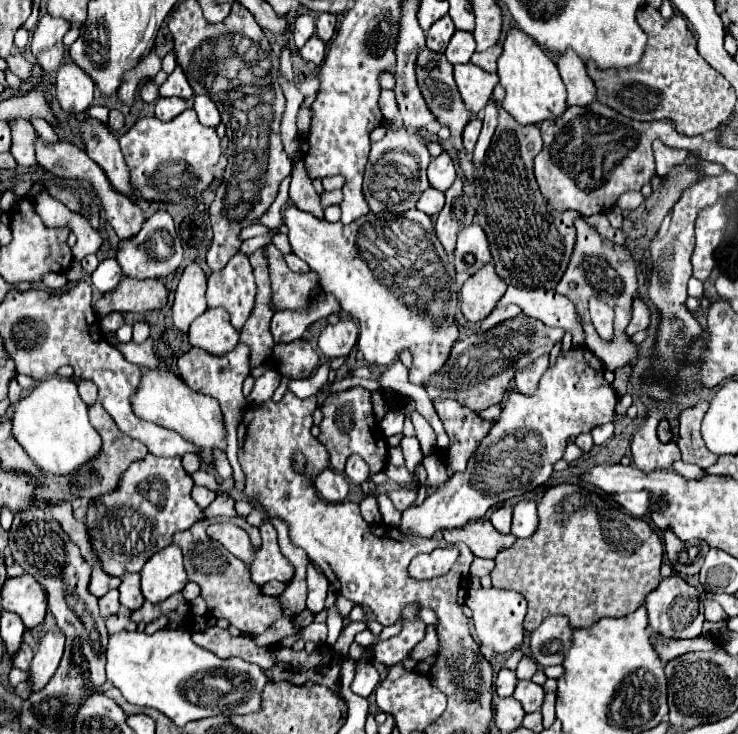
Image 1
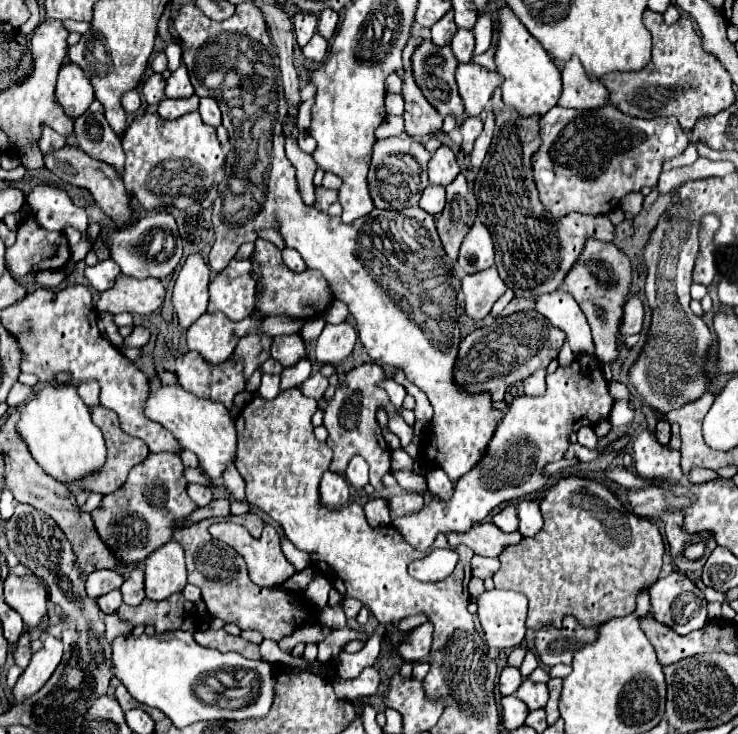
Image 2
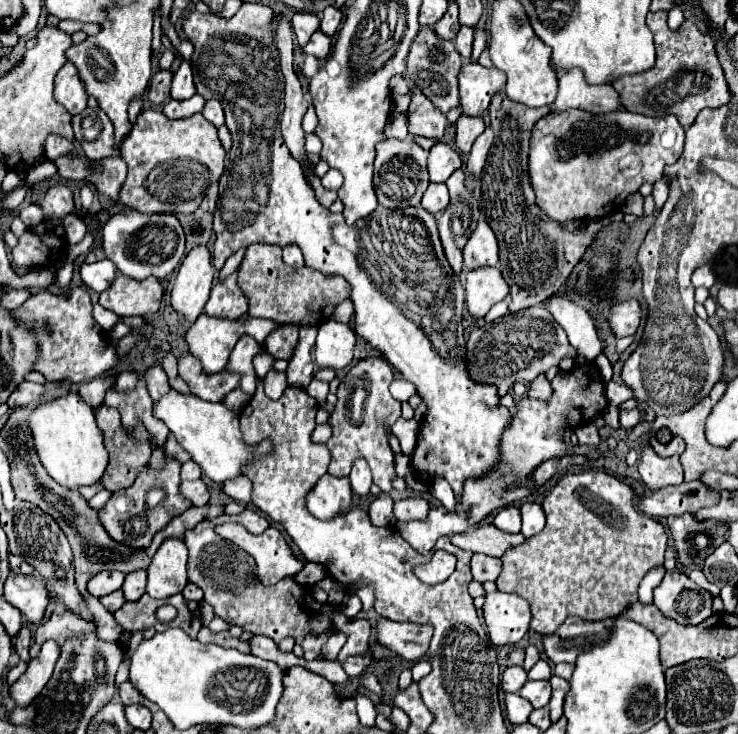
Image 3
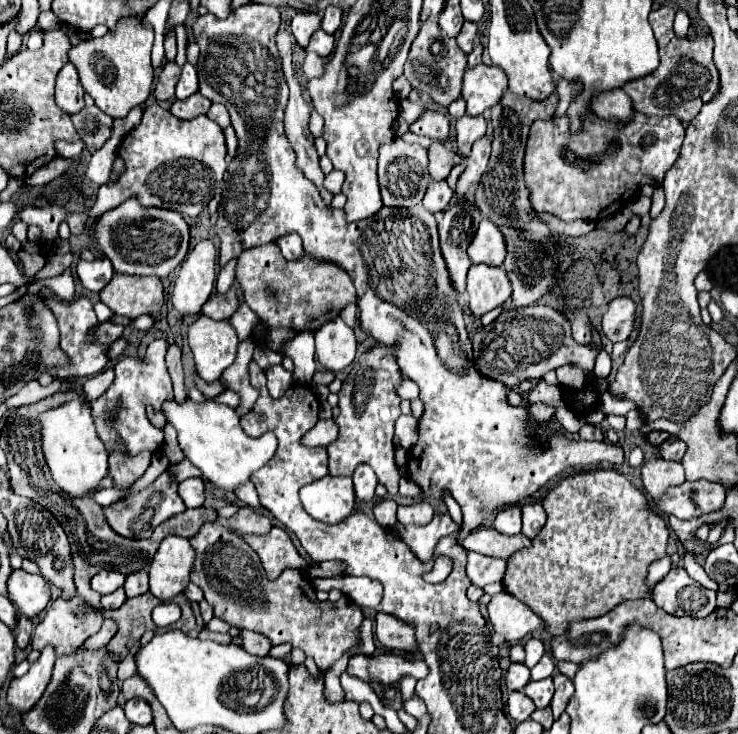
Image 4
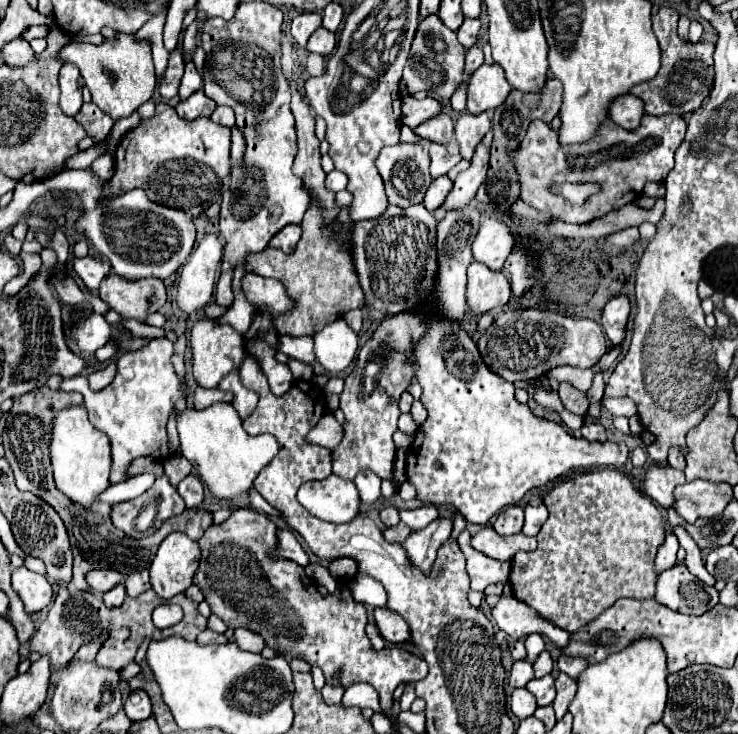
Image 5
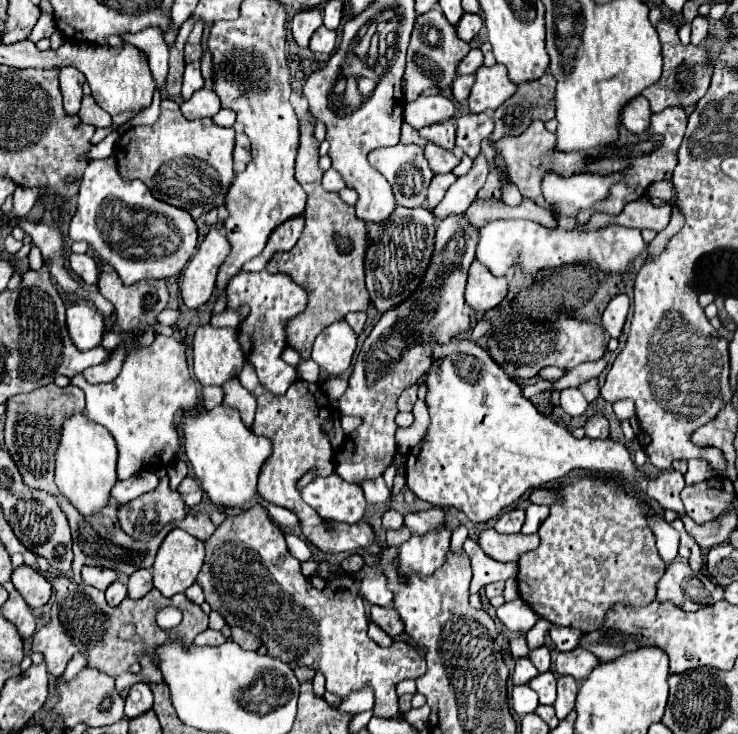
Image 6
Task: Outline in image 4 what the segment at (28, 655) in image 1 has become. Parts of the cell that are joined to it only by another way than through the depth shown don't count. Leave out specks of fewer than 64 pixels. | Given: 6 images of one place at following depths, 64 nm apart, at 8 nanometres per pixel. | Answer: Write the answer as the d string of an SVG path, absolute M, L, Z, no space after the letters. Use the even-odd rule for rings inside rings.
M18 614L18 624L14 628L14 636L16 636L16 646L18 648L26 648L28 642L30 642L30 636L32 636L32 622L26 618L26 616L20 616Z

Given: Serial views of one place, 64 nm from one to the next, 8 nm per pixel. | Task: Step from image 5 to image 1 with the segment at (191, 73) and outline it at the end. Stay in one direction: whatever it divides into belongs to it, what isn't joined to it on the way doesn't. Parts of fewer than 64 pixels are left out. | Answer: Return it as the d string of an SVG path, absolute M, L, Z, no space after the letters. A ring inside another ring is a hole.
M180 66L160 86L160 96L178 96L178 98L192 98L194 96L194 92L184 76L184 70Z

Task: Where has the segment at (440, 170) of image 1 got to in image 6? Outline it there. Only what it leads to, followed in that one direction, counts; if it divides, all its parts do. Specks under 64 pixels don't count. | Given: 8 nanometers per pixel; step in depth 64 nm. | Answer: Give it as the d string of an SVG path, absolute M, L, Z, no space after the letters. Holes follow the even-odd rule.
M428 142L426 148L424 148L424 156L432 168L432 172L436 174L444 174L444 172L452 172L454 166L460 162L452 152Z

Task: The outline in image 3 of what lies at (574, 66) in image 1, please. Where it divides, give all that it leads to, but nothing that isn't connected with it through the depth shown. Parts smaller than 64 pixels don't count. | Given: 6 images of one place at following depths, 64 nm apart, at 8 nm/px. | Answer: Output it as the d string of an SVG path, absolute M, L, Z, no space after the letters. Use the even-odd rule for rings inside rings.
M570 70L564 72L558 80L558 96L554 100L554 110L570 110L570 108L580 108L588 110L592 114L608 114L622 110L624 106L620 104L620 94L608 86L590 86L584 80L582 70Z

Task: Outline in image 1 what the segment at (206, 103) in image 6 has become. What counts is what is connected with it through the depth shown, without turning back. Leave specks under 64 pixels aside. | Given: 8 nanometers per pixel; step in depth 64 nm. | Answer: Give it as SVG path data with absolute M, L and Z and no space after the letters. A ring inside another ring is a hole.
M158 98L156 102L156 118L168 122L172 118L176 118L178 114L182 114L184 110L192 108L192 98L188 100L180 100L180 98Z

